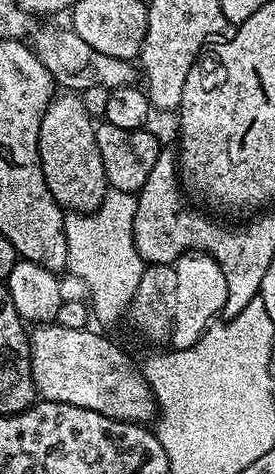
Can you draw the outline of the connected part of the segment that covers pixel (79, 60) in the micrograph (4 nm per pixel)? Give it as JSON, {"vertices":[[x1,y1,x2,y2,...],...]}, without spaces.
{"vertices":[[43,26,34,31,35,42,33,49,37,60,45,64,45,68,51,74,56,87,62,88,67,92,82,92,94,85,101,85,109,91,116,90,122,86,136,85,137,66,134,61,126,62,113,56,105,56,105,52,97,52,81,40,75,31,70,28,58,30,55,26]]}

